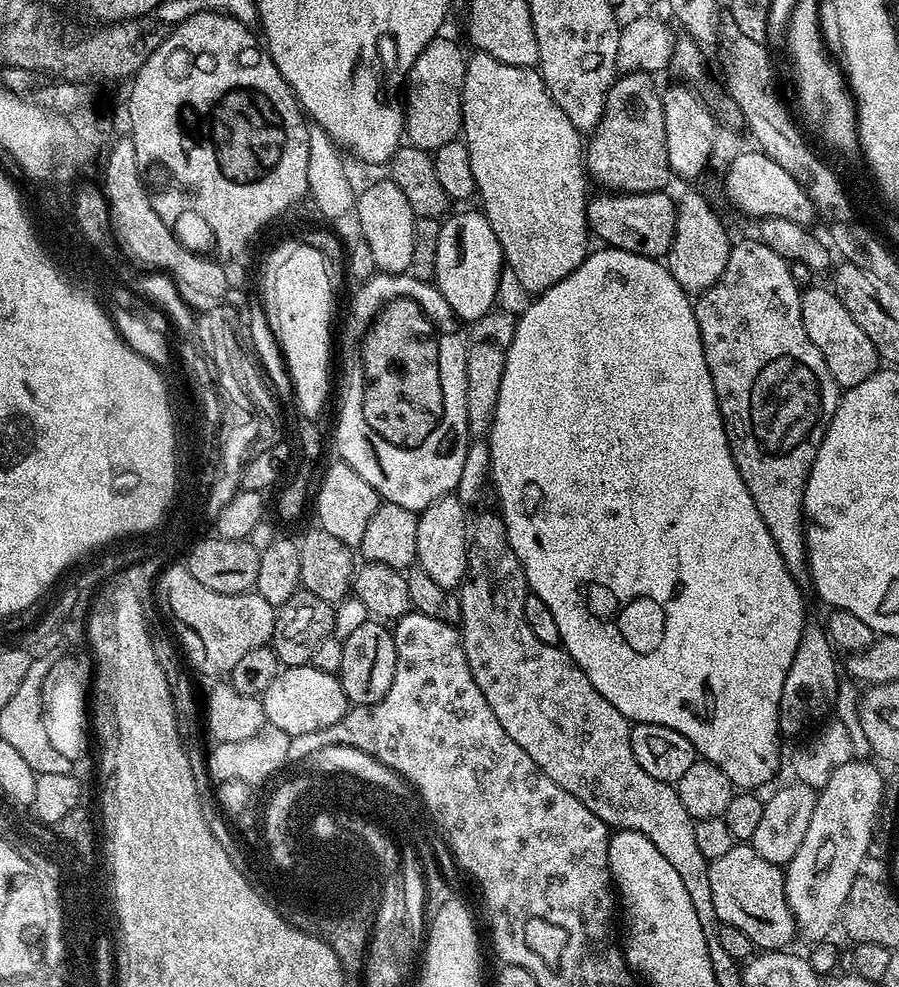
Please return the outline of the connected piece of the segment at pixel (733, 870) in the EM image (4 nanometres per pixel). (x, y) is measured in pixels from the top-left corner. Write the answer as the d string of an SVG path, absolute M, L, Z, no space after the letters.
M733 843L722 858L711 861L708 865L710 878L710 898L714 902L716 919L720 924L735 926L742 930L746 938L752 940L753 945L760 950L784 950L793 939L797 939L796 920L792 917L790 906L786 902L786 890L784 889L784 868L774 862L768 862L758 854L758 850L752 848L751 843Z

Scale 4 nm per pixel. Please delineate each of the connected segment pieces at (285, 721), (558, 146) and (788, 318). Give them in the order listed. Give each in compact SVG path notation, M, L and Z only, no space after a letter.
M311 666L284 668L274 678L274 682L270 682L262 701L267 723L278 726L278 730L286 730L290 737L334 726L334 722L341 720L350 707L340 685L339 675L323 672Z
M473 51L467 57L464 65L464 89L462 90L462 139L466 150L470 154L470 170L474 170L474 182L478 193L478 200L481 200L482 211L486 219L490 222L490 226L494 230L494 234L498 238L500 248L504 251L504 263L507 271L512 271L512 276L531 294L539 294L545 292L550 286L554 286L562 278L566 278L566 274L570 274L574 270L578 270L578 266L582 266L582 262L587 258L590 245L590 229L588 226L588 202L590 199L590 191L588 192L589 177L586 175L586 148L582 143L582 134L574 126L574 122L570 122L570 118L562 110L562 106L558 106L558 102L554 102L554 98L546 90L544 79L540 77L536 68L519 68L518 66L506 66L502 62L498 62L494 58L490 58L490 54L485 52Z
M752 238L752 240L740 241L737 239L728 255L726 270L722 270L722 278L718 278L718 282L714 282L714 286L710 286L705 292L699 293L694 307L706 366L710 370L710 378L714 382L718 410L728 435L728 445L732 451L732 457L738 466L738 474L742 474L742 482L746 484L750 498L754 500L754 506L758 508L758 514L762 516L762 522L766 524L770 538L774 538L774 546L778 546L778 554L782 554L782 562L786 562L786 570L791 574L793 580L804 582L810 576L808 571L808 538L804 518L804 488L808 485L808 475L820 449L822 438L834 418L836 407L840 404L842 389L834 382L830 370L826 370L826 362L822 358L822 354L818 354L818 346L814 346L814 342L810 342L810 334L806 334L806 326L802 326L802 306L800 305L802 288L801 285L796 285L796 276L792 272L795 272L793 265L778 254L774 254L774 250L770 250L770 246L763 244L760 239Z

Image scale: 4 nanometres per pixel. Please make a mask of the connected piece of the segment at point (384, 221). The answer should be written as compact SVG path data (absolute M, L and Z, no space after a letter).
M391 178L376 180L369 188L359 189L354 214L362 226L366 246L370 246L370 254L374 254L377 269L381 272L407 273L412 267L416 215L410 210L410 202L406 202L406 194L398 190Z

